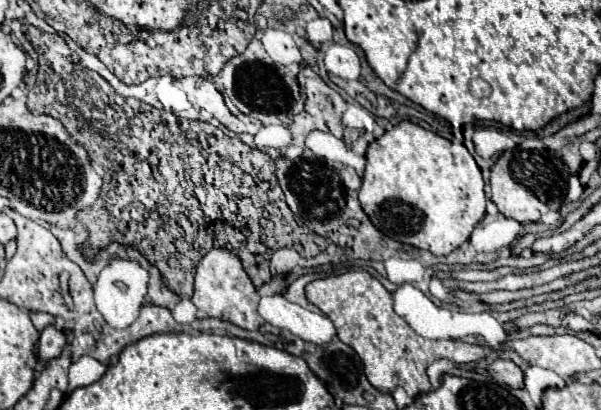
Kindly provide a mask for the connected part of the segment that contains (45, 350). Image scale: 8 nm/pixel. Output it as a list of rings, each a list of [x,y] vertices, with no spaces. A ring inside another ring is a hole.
[[[48,326],[40,332],[38,340],[38,360],[48,362],[52,358],[58,358],[62,348],[66,346],[66,334],[56,330],[54,326]]]

